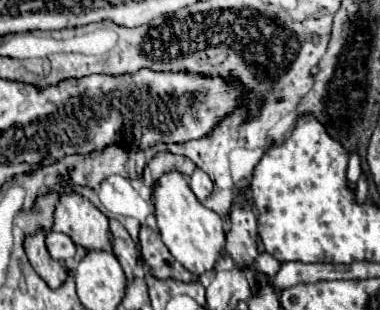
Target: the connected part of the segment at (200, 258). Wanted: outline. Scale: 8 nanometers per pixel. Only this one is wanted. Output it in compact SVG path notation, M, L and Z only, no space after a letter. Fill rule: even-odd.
M176 171L162 175L158 187L154 189L154 209L162 241L176 257L176 261L180 261L194 277L202 277L204 273L212 271L222 259L226 247L224 221L194 197L184 175Z

